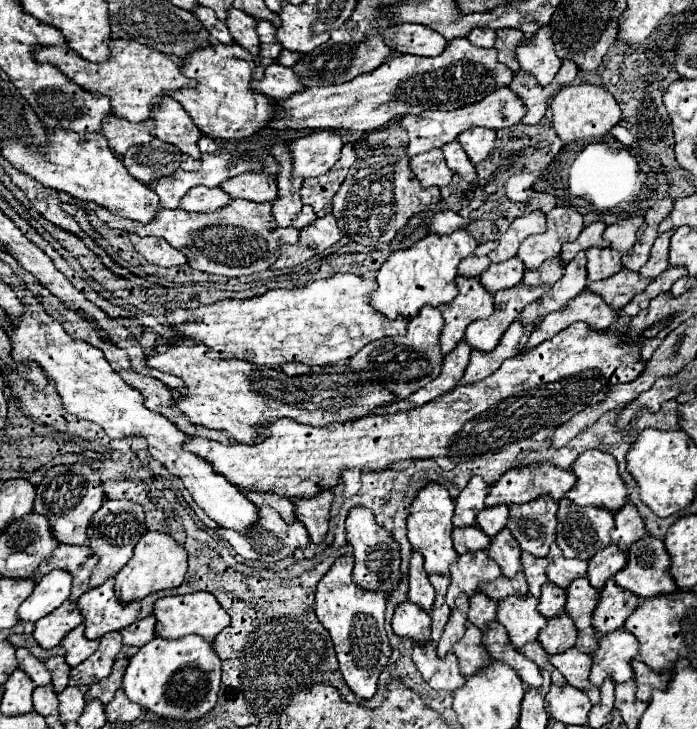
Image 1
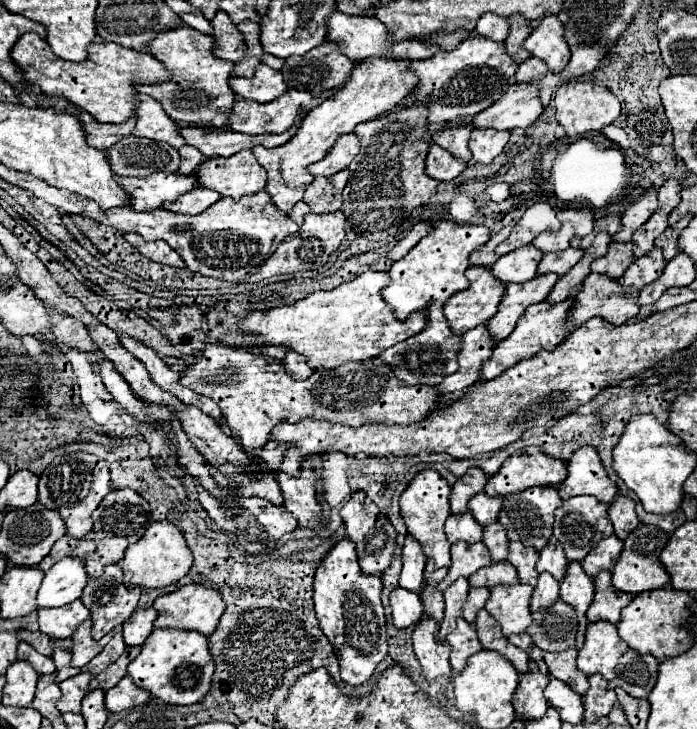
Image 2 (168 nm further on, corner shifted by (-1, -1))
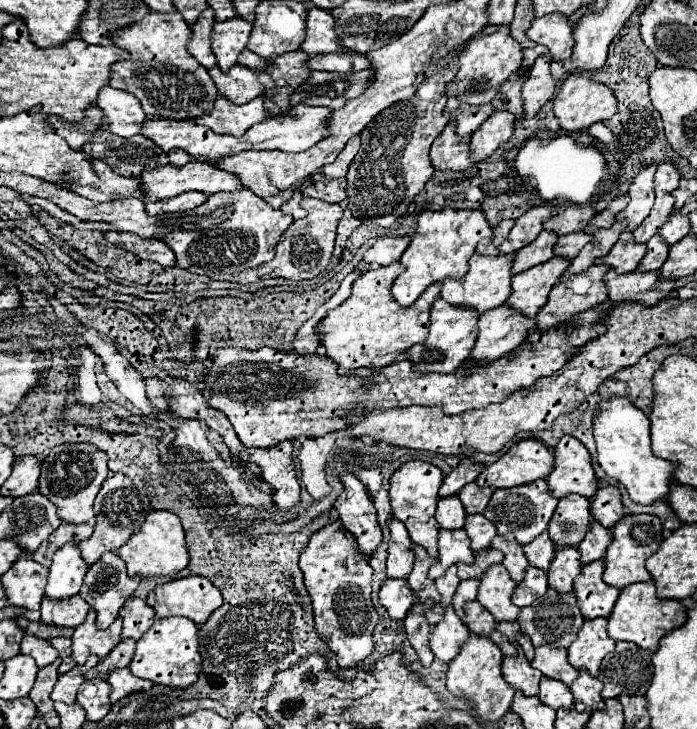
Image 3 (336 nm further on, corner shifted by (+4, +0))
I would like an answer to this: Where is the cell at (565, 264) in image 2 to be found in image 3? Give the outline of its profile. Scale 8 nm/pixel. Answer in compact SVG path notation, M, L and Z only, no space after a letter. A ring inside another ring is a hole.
M576 231L576 233L572 233L572 235L564 235L564 237L558 239L556 249L554 249L554 255L574 259L588 241L592 241L592 235L588 235L588 233L584 233L584 231Z

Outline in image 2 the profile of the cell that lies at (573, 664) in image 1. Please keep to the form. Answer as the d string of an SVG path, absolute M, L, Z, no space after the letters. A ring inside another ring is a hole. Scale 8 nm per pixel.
M569 648L565 652L545 652L545 662L549 666L551 676L567 682L577 694L585 694L589 690L587 676L577 668L577 650Z

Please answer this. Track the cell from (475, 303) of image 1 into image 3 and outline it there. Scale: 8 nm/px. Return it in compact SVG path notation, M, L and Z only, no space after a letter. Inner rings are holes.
M476 253L470 257L470 271L464 275L464 279L446 279L442 283L442 297L452 305L470 305L478 313L484 313L488 309L506 303L506 299L512 293L510 283L512 283L512 255L486 257Z

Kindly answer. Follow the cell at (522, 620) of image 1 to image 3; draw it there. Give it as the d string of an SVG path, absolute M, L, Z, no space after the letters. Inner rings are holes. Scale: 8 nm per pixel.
M504 565L488 567L480 579L478 601L494 615L496 621L516 621L520 609L510 601L516 581L510 579Z

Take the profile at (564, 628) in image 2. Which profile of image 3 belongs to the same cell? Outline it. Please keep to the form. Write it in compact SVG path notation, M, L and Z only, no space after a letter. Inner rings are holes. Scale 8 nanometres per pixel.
M548 589L544 597L536 599L536 603L532 603L530 607L524 607L520 611L518 623L520 623L522 633L526 633L532 639L534 647L546 645L546 643L552 643L552 645L558 645L558 647L570 647L570 643L576 639L576 633L580 631L580 627L584 623L584 617L578 609L574 593L560 595L558 591Z

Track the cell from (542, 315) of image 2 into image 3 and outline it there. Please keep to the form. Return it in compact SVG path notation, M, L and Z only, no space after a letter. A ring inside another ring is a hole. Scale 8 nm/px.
M592 265L588 271L558 283L550 293L546 307L536 315L538 329L554 327L588 307L604 303L608 299L608 289L604 285L604 275L608 271L606 265Z

